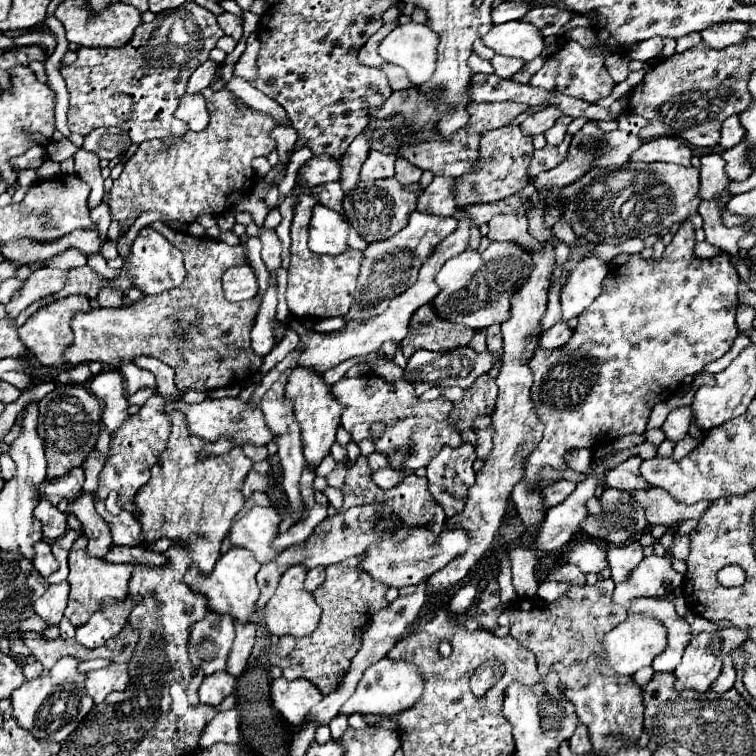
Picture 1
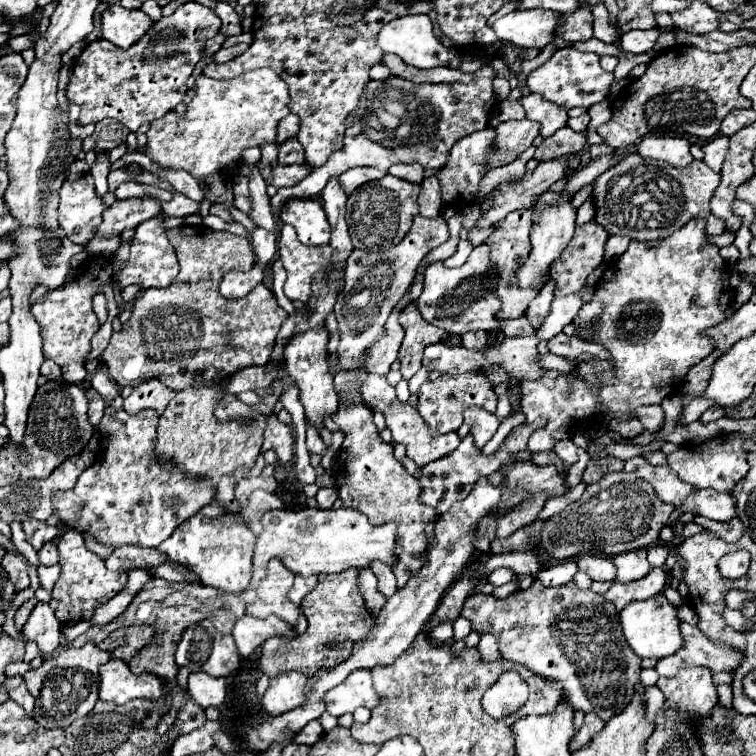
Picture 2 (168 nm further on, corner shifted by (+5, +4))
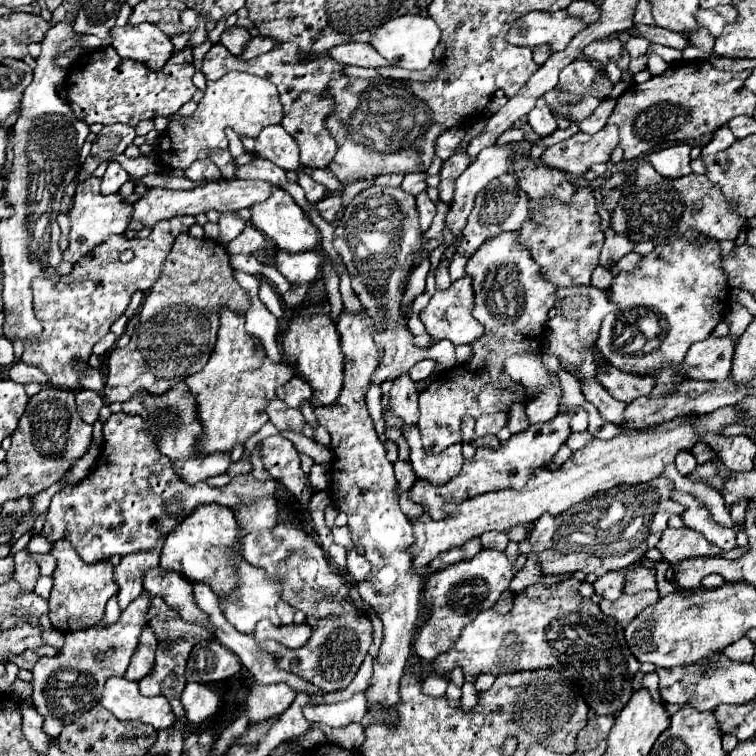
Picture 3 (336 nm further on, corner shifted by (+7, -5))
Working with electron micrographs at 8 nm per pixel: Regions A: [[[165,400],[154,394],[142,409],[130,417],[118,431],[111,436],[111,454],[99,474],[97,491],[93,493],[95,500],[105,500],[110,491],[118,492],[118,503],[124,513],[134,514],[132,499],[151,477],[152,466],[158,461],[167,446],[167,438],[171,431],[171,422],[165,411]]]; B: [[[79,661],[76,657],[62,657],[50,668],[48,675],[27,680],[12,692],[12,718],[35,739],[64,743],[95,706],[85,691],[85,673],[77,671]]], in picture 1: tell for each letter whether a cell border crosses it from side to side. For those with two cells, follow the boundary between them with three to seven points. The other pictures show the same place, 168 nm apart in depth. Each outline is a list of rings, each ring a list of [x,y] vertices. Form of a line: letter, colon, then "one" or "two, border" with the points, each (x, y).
A: one
B: one

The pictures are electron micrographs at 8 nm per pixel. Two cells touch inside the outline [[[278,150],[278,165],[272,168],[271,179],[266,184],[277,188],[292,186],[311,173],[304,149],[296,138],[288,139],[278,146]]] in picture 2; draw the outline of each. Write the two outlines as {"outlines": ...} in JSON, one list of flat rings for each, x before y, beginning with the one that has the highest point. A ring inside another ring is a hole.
{"outlines":[[[290,138,278,146,278,164,281,165,308,165,301,143,296,138]],[[275,165,271,171,271,179,266,181,268,185,274,185,277,188,292,186,296,183,300,183,305,179,312,168,308,165]]]}

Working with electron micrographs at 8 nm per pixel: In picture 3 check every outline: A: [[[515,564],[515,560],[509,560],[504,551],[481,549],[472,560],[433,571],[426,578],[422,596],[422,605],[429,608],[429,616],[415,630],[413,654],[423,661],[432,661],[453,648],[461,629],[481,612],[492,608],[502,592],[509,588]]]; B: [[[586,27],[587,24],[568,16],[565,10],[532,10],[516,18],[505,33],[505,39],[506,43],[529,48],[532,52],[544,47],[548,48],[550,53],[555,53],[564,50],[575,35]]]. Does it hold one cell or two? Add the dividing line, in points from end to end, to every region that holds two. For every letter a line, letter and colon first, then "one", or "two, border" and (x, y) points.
A: one
B: one

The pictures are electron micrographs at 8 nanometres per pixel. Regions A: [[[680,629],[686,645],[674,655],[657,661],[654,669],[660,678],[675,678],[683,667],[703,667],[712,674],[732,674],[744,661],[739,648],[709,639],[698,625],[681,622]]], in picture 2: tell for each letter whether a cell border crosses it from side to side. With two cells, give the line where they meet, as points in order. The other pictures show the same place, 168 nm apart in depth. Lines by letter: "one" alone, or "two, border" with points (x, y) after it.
A: one

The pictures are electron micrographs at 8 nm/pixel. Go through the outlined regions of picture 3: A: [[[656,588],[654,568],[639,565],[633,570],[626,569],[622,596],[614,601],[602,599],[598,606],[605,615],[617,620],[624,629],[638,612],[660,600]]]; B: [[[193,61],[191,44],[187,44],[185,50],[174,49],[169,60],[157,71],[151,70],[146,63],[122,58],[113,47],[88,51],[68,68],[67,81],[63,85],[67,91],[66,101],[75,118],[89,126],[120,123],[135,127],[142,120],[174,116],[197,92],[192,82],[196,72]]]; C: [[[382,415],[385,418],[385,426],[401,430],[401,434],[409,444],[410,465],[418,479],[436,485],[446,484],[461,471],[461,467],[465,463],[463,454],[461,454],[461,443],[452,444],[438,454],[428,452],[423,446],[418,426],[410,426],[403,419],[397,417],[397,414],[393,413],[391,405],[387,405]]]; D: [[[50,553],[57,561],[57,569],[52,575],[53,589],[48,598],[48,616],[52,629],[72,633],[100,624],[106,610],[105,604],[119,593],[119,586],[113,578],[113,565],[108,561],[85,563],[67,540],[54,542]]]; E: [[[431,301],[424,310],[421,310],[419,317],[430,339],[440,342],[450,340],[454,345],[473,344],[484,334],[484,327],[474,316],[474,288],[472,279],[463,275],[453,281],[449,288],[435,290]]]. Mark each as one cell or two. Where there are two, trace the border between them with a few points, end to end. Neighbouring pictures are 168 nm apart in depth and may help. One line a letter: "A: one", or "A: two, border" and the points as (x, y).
A: two, border (656, 589), (638, 591), (632, 594), (622, 593)
B: one
C: one
D: one
E: one

